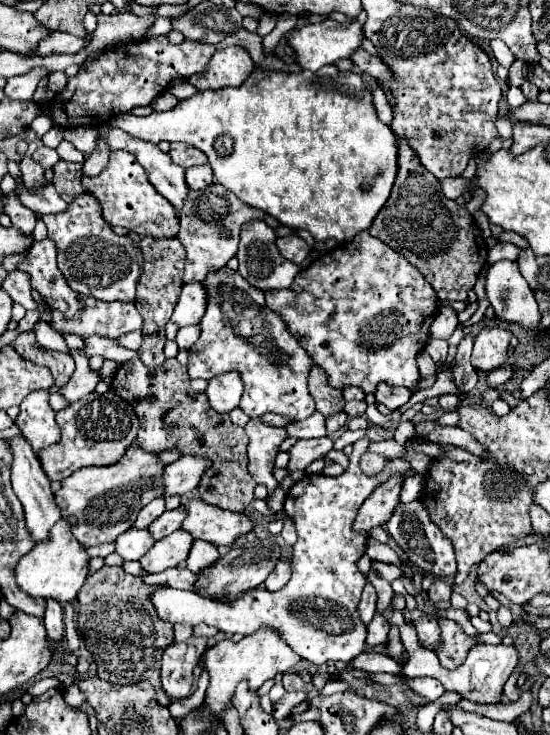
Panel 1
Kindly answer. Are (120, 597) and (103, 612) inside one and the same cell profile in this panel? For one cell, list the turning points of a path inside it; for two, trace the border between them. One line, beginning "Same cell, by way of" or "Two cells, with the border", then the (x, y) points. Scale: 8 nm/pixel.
Same cell, by way of (110, 605)

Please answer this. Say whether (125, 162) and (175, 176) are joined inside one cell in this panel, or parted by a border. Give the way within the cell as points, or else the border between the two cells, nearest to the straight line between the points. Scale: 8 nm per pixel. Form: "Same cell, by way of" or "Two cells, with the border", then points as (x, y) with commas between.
Two cells, with the border (112, 150), (123, 150), (132, 153), (136, 157), (136, 162), (139, 162), (139, 165), (147, 173), (147, 177), (153, 184), (153, 187), (159, 192)

